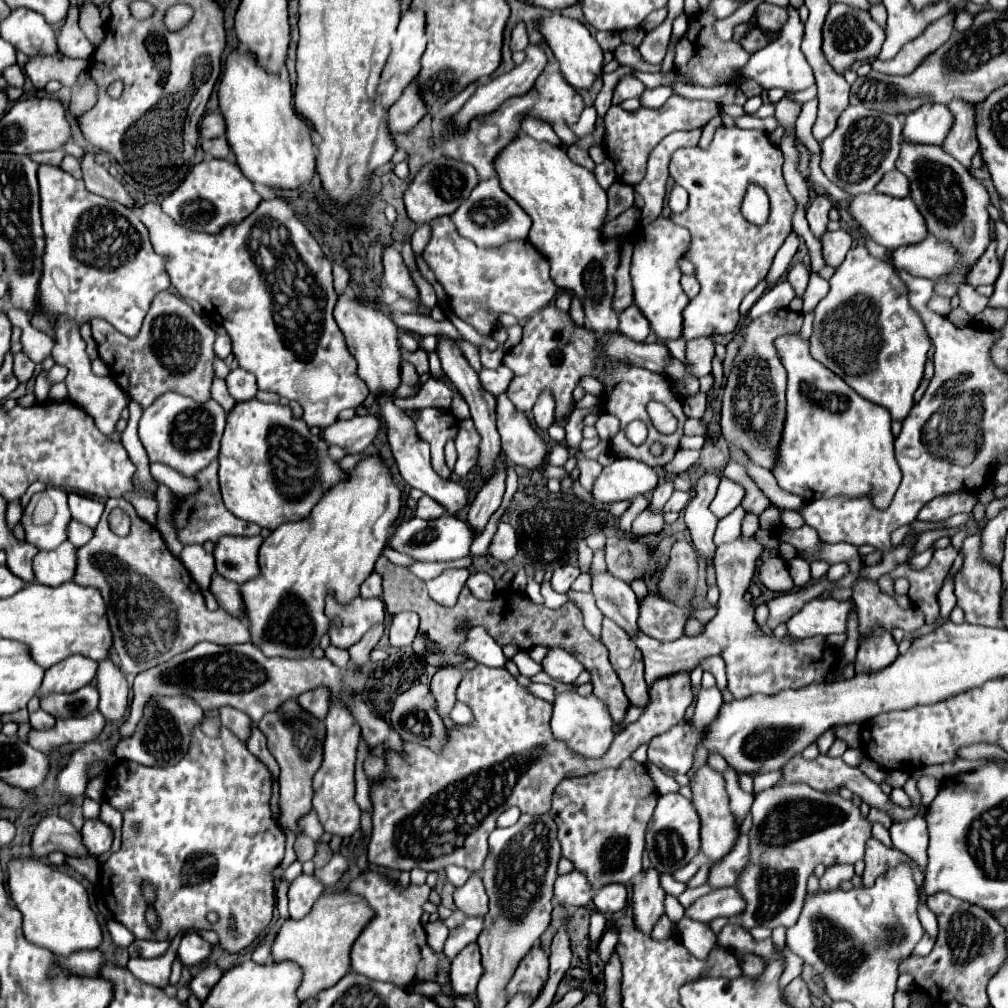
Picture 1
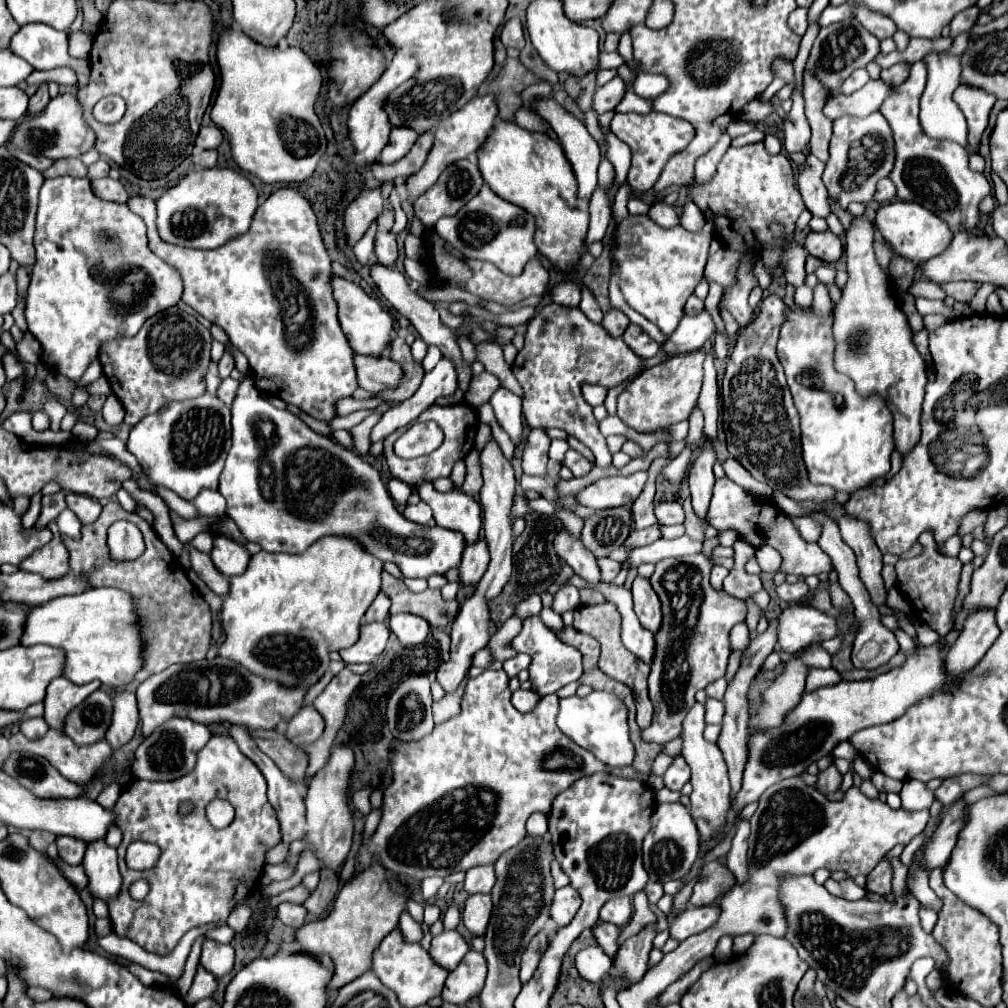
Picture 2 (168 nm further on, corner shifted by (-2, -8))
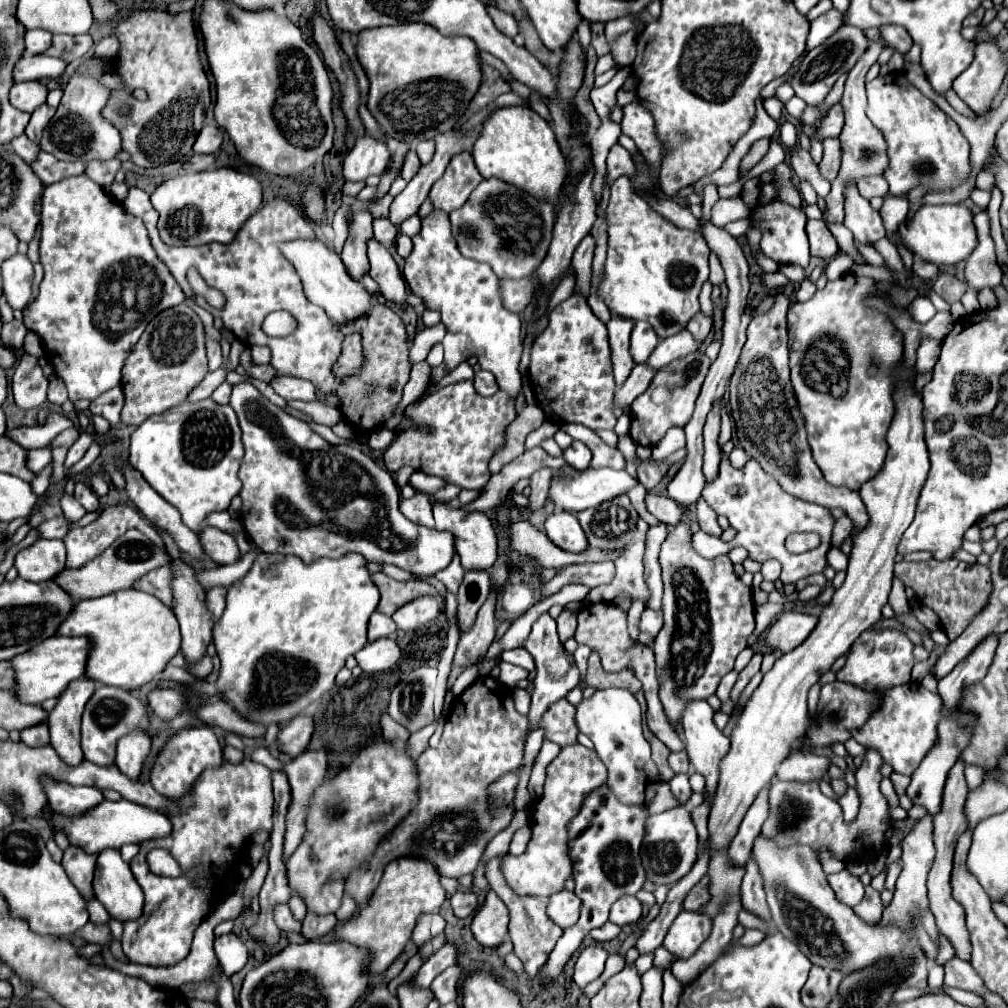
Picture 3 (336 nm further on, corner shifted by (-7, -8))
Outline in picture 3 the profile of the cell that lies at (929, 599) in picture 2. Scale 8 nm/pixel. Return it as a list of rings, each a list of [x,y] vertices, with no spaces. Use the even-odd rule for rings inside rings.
[[[955,558],[947,562],[939,560],[929,560],[929,562],[907,562],[907,568],[895,568],[895,576],[907,586],[913,588],[917,594],[917,600],[925,606],[929,606],[941,620],[943,632],[947,634],[949,642],[963,632],[967,626],[967,620],[987,604],[987,592],[991,592],[991,576],[987,572],[987,566],[981,564],[965,564]]]

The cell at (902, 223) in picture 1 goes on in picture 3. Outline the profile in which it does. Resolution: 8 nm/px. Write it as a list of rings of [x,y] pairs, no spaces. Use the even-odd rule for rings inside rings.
[[[941,204],[941,206],[921,206],[913,218],[899,224],[899,236],[903,244],[925,262],[937,266],[951,266],[965,260],[977,246],[977,234],[973,226],[973,214],[963,204]]]

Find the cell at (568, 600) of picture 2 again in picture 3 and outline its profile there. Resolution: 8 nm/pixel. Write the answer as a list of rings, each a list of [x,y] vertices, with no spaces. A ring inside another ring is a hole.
[[[563,608],[563,612],[561,612],[559,618],[557,618],[557,630],[559,630],[561,642],[565,642],[569,636],[573,636],[575,624],[577,624],[577,610]]]

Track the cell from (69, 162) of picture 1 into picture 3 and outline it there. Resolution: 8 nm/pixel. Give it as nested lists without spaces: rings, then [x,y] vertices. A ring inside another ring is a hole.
[[[41,152],[39,160],[35,164],[31,164],[31,168],[35,170],[35,174],[41,178],[41,182],[45,186],[59,182],[67,176],[77,176],[77,174],[85,172],[83,162],[63,162],[63,160],[57,160],[55,156],[51,156],[47,152]]]

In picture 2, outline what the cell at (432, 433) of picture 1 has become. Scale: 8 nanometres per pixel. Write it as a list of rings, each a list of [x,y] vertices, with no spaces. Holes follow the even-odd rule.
[[[450,404],[450,406],[430,406],[426,412],[422,412],[418,416],[418,422],[428,422],[428,420],[434,420],[442,432],[444,432],[444,442],[438,450],[434,450],[432,454],[426,454],[426,456],[420,456],[420,458],[414,458],[414,460],[404,460],[404,458],[398,458],[394,454],[394,442],[396,438],[402,434],[402,428],[398,428],[398,432],[394,432],[394,436],[388,436],[384,440],[384,456],[386,456],[386,462],[388,462],[388,468],[390,468],[390,474],[402,482],[406,482],[408,486],[416,488],[420,482],[424,480],[436,480],[440,476],[450,476],[452,472],[452,466],[458,462],[458,460],[464,460],[464,456],[474,448],[474,436],[476,436],[476,426],[478,426],[478,412],[474,408],[470,408],[470,404]]]

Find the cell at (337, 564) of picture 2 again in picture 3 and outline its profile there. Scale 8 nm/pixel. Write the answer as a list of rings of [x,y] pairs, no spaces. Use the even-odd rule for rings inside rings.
[[[261,552],[255,558],[251,570],[241,580],[233,582],[231,588],[229,588],[229,592],[227,592],[227,608],[225,608],[221,620],[213,628],[215,648],[217,648],[217,654],[221,658],[219,680],[213,682],[213,684],[203,684],[201,686],[201,692],[211,696],[211,688],[215,688],[215,684],[219,684],[219,688],[223,688],[223,692],[227,692],[227,702],[231,702],[241,716],[247,716],[247,720],[255,720],[255,722],[261,722],[261,724],[273,724],[273,722],[283,724],[283,722],[289,722],[303,708],[307,708],[309,704],[317,702],[327,690],[333,688],[335,676],[345,666],[347,656],[355,654],[359,648],[363,648],[367,644],[367,624],[369,624],[369,616],[375,612],[375,608],[379,604],[379,590],[377,590],[375,582],[371,580],[371,574],[365,568],[365,564],[367,564],[367,560],[363,560],[363,556],[359,556],[359,554],[345,554],[345,556],[337,558],[337,560],[319,558],[319,560],[311,562],[311,564],[305,564],[297,556],[265,554],[265,552]]]

